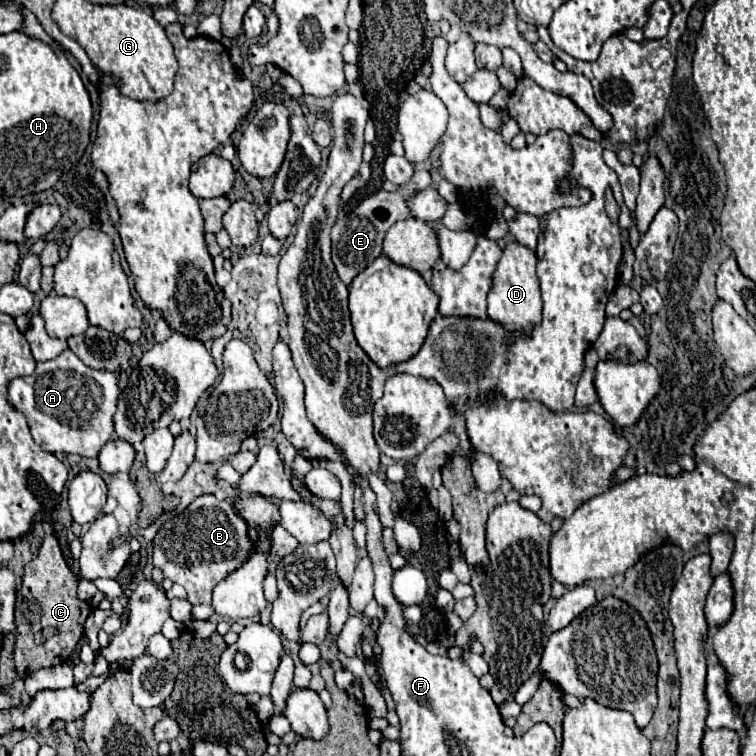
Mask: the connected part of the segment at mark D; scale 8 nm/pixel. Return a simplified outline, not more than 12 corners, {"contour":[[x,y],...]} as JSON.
{"contour":[[503,247],[487,315],[513,337],[541,319],[537,257]]}

